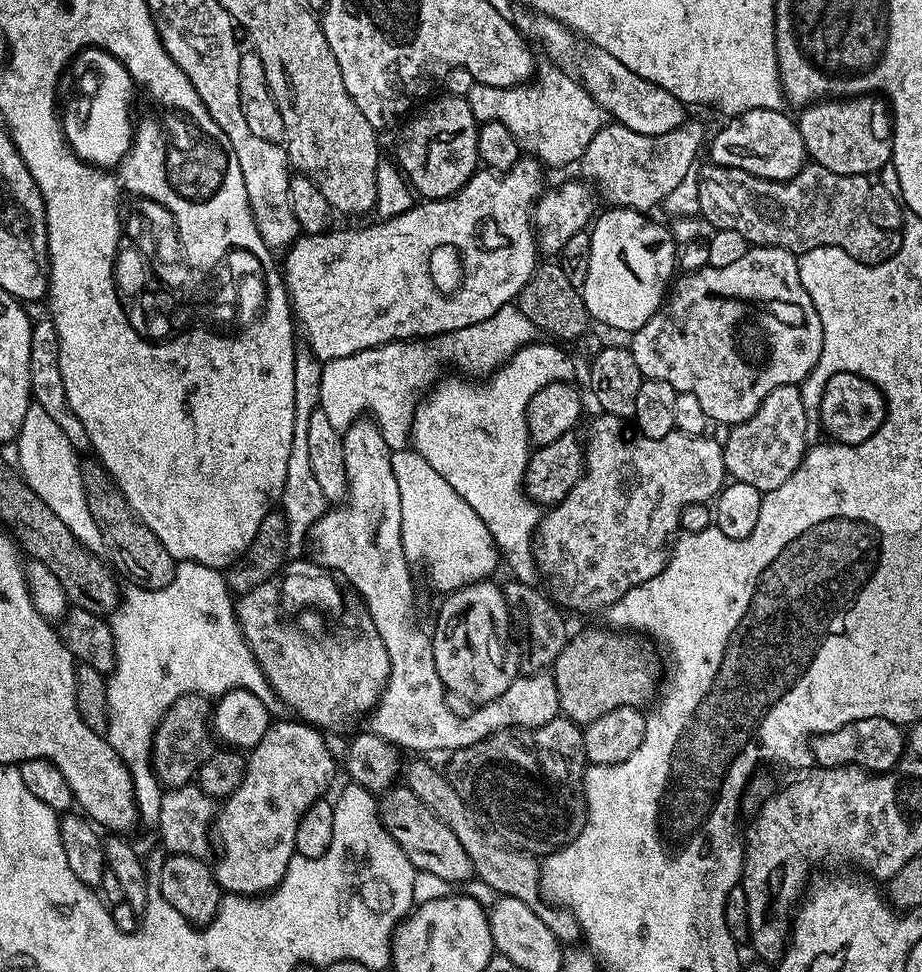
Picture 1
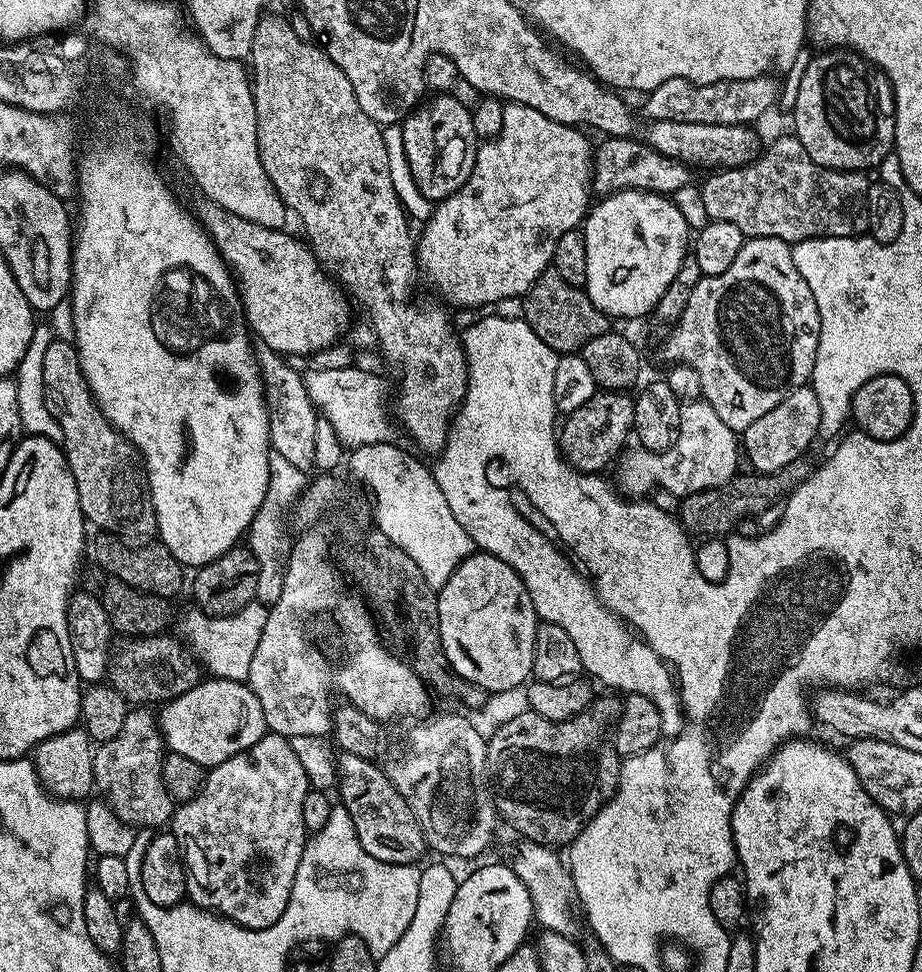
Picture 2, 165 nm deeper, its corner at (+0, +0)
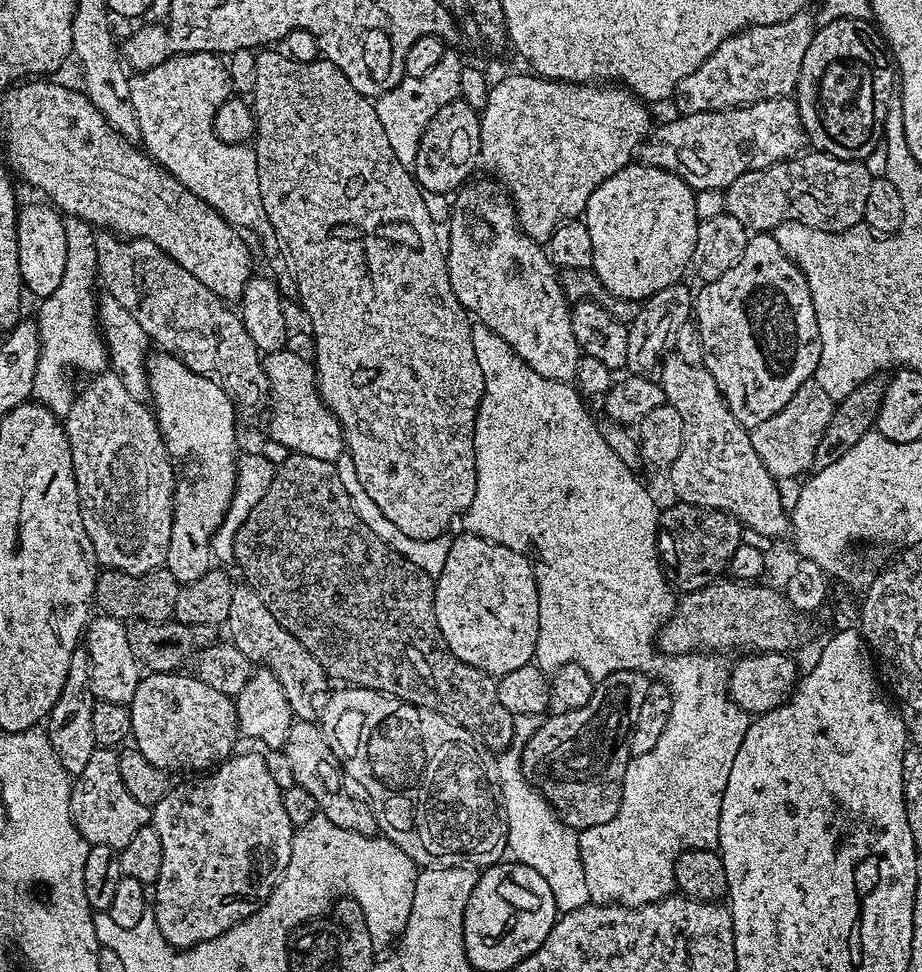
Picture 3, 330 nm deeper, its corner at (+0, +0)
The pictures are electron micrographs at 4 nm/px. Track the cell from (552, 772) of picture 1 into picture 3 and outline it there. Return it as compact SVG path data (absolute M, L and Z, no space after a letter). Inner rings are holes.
M634 670L610 672L603 680L597 683L586 706L569 712L560 710L557 716L541 719L521 756L525 778L544 796L562 823L575 830L602 826L618 814L630 759L630 734L650 683L645 673Z

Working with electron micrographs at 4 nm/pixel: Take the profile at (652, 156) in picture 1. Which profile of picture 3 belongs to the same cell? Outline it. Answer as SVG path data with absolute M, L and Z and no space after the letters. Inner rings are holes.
M802 11L794 14L794 18L786 18L786 22L756 24L743 34L731 36L717 50L715 58L702 62L702 66L694 70L690 77L692 88L685 87L679 93L683 115L743 108L745 104L756 104L759 100L791 97L802 70L802 58L806 58L806 50L816 30L813 17Z

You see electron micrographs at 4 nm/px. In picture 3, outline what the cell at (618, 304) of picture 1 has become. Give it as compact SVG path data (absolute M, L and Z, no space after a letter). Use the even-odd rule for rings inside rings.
M633 162L627 164L618 174L606 178L594 194L590 194L590 202L584 208L582 217L584 225L590 230L590 243L594 246L594 262L592 271L618 298L639 300L658 294L658 290L666 290L666 286L677 283L685 271L689 271L694 254L694 242L698 238L700 221L694 210L696 192L678 174L670 174L661 168L649 164Z

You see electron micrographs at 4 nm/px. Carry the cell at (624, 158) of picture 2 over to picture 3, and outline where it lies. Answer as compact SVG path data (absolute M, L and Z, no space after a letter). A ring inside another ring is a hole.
M792 98L759 100L743 108L677 116L677 120L657 123L644 137L638 149L638 160L678 174L678 178L694 190L729 188L734 178L742 178L742 174L750 174L750 170L762 170L771 164L791 160L806 148L800 111Z

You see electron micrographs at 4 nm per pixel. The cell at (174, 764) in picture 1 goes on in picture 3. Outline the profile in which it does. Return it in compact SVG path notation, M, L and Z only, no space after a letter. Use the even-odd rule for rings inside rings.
M97 746L94 754L90 754L85 768L72 780L70 794L70 814L74 826L87 840L89 845L110 846L121 849L138 834L138 830L149 827L149 805L130 798L126 784L122 782L122 774L118 774L117 753L111 748Z

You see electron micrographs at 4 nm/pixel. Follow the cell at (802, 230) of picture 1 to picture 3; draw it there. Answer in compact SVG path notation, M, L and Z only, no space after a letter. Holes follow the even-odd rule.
M808 150L791 160L734 178L729 188L723 189L724 210L756 234L771 233L782 222L791 220L823 232L844 232L864 219L866 198L870 198L874 179L873 173L868 173L868 166L858 160L843 160L819 150Z

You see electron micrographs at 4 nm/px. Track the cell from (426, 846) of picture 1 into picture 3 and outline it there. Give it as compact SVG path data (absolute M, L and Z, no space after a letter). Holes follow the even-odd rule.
M309 720L293 721L282 751L287 755L290 768L294 772L295 785L309 791L313 795L317 811L347 832L358 833L362 836L372 836L377 833L376 818L371 805L365 799L358 799L338 786L340 767L330 750L329 742L324 736L323 729Z

